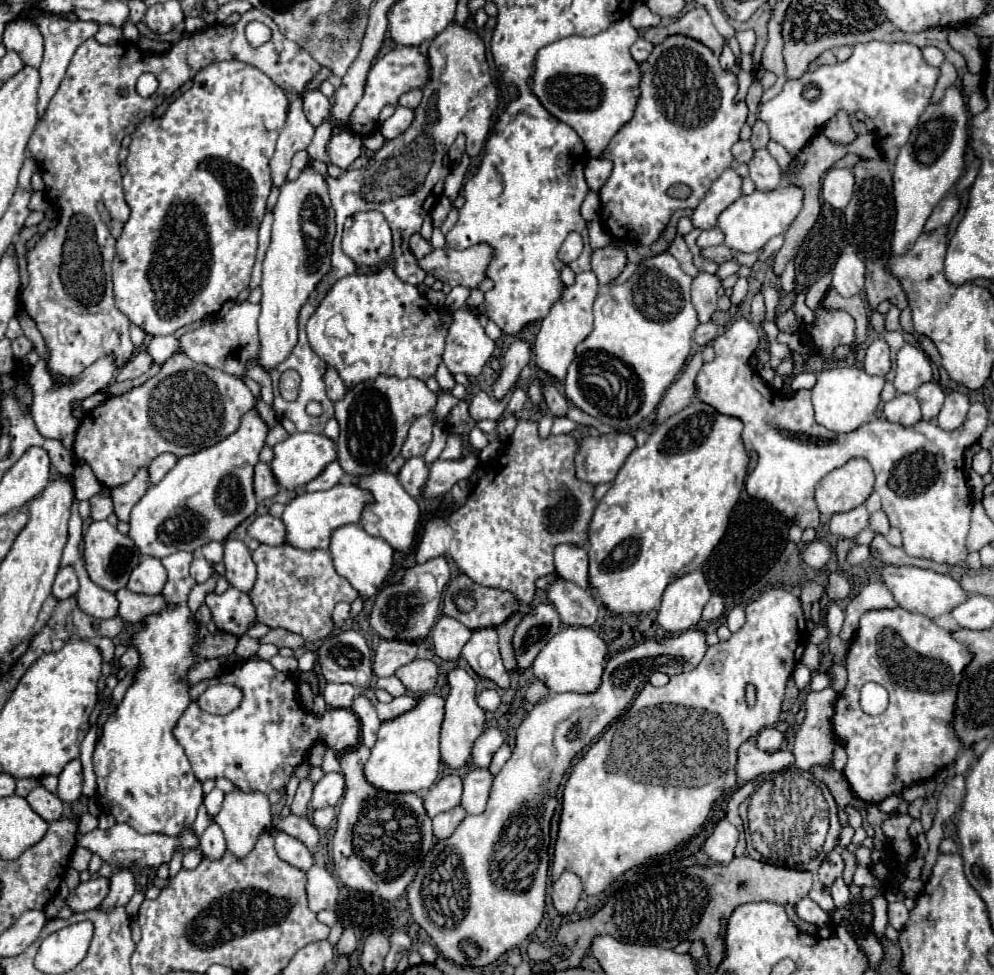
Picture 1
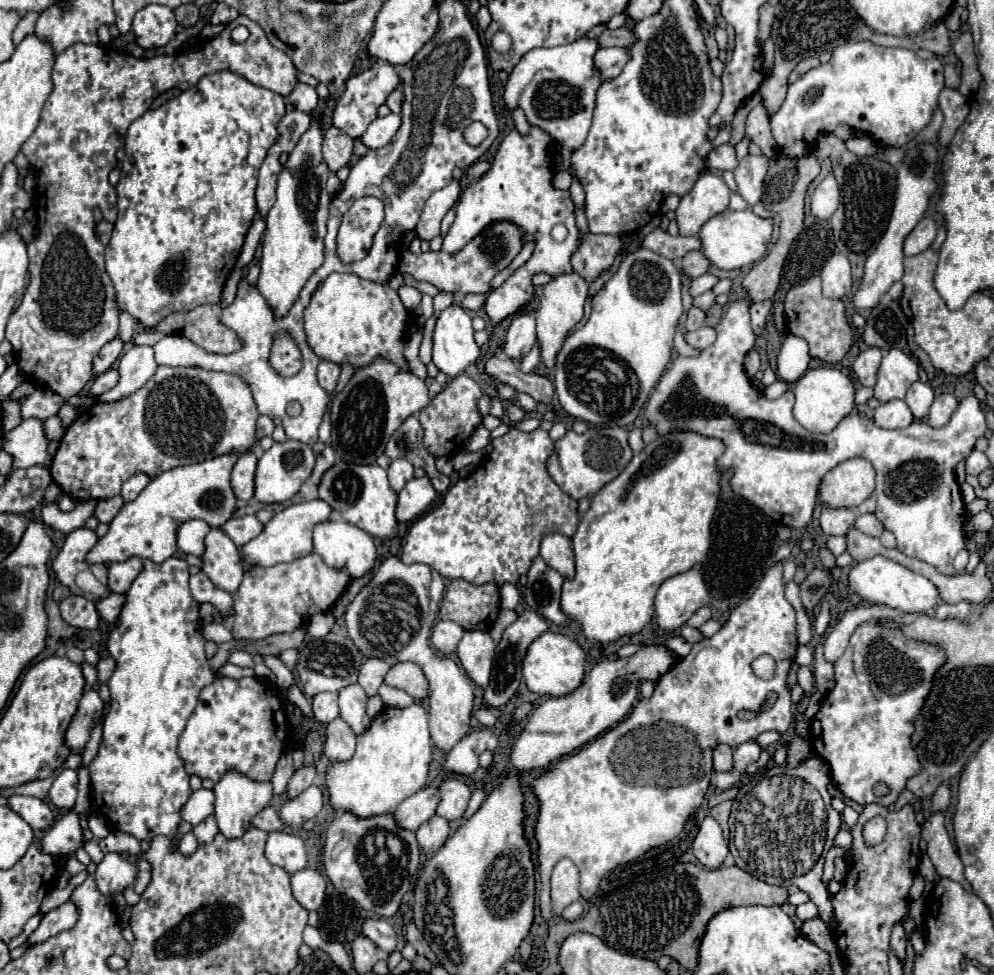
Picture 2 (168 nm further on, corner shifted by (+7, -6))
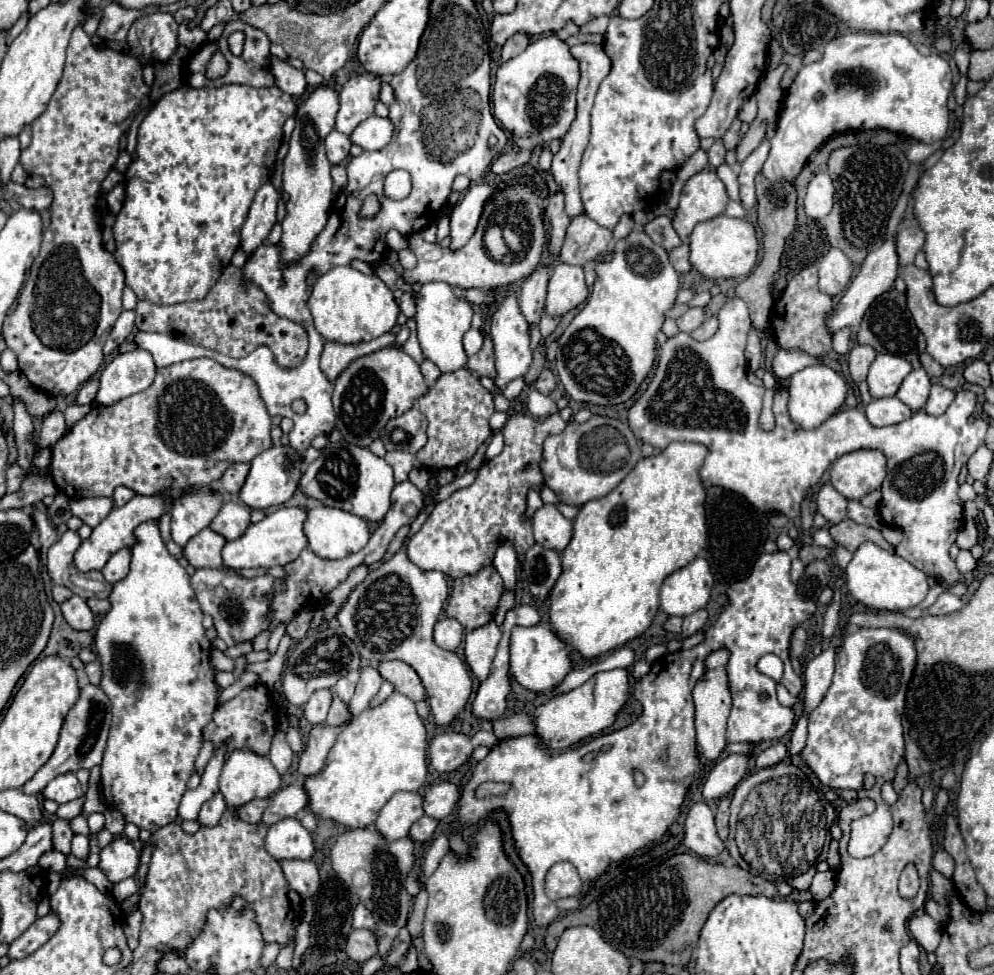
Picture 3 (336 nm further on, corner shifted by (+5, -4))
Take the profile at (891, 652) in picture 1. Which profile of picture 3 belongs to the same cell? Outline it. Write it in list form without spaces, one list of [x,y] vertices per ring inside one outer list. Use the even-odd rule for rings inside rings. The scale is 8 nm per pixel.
[[[856,628],[844,638],[842,646],[836,652],[836,672],[832,686],[828,688],[820,706],[808,716],[808,740],[800,756],[810,764],[820,782],[830,788],[854,788],[858,792],[858,798],[872,798],[876,802],[876,810],[872,816],[864,816],[852,822],[852,838],[848,844],[848,852],[854,858],[864,858],[878,852],[892,832],[890,806],[882,800],[880,788],[884,782],[894,780],[896,766],[906,754],[902,712],[906,706],[906,688],[914,676],[916,656],[918,654],[914,652],[914,640],[910,640],[910,636],[906,636],[904,632],[892,628]],[[866,774],[876,776],[876,784],[872,790],[864,790],[862,786]]]

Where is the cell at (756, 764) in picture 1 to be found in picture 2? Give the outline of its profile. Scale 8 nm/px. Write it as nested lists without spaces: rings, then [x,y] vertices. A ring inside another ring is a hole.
[[[716,744],[712,764],[714,764],[716,772],[730,770],[732,768],[732,748],[728,744]]]

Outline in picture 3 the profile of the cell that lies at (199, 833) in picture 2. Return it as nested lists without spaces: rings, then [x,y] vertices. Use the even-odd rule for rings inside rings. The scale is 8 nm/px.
[[[216,794],[212,800],[204,802],[202,810],[200,810],[200,816],[198,816],[198,822],[200,826],[206,826],[206,828],[212,828],[214,824],[218,824],[220,816],[224,814],[226,810],[226,804],[224,804],[224,798],[220,794]]]

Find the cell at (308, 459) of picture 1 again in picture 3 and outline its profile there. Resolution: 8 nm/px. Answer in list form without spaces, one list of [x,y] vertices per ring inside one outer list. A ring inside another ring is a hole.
[[[272,446],[264,450],[250,462],[250,474],[240,490],[240,498],[250,508],[260,508],[260,510],[288,502],[300,484],[302,464],[304,464],[302,452],[294,452],[294,448],[290,446]]]

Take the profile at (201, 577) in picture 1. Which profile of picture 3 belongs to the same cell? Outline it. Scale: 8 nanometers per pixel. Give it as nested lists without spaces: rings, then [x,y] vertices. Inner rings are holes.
[[[202,568],[202,570],[194,572],[190,582],[192,582],[192,588],[196,592],[202,612],[206,612],[214,618],[218,636],[228,646],[234,646],[236,642],[242,642],[242,640],[252,640],[258,632],[262,632],[268,626],[266,616],[270,610],[270,602],[268,602],[266,594],[272,592],[272,584],[274,584],[272,576],[256,576],[256,578],[246,580],[246,578],[238,576],[236,570]]]

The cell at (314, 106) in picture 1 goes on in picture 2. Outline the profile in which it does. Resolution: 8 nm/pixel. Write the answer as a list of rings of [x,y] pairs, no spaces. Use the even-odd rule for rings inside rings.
[[[298,82],[296,88],[288,94],[288,102],[290,102],[296,110],[310,114],[310,112],[316,108],[316,104],[318,104],[318,94],[316,94],[316,90],[314,90],[312,86]]]

